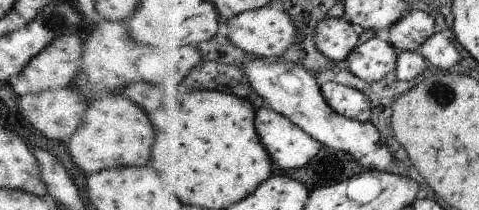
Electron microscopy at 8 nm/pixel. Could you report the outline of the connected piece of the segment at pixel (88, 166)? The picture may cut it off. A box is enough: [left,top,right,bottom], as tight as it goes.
[67,95,155,178]

